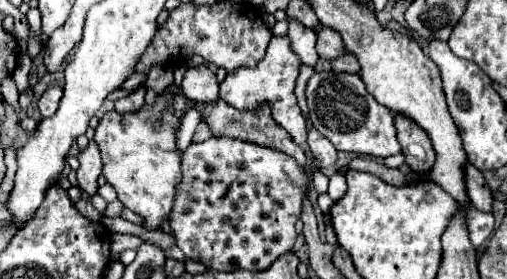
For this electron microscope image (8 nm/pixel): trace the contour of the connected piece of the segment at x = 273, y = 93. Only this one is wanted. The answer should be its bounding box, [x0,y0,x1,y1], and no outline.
[220,36,328,194]

